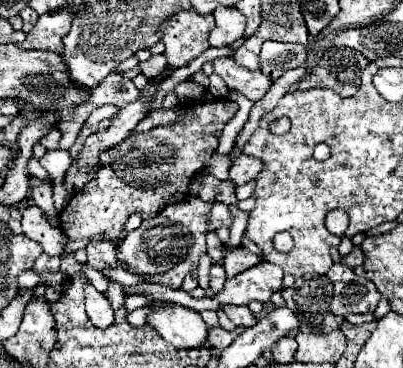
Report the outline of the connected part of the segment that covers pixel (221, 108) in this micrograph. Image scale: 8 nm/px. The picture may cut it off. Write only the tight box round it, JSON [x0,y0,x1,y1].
[59,100,237,270]

